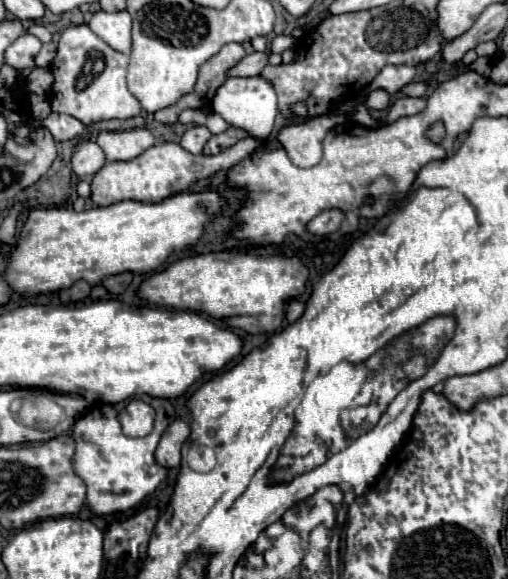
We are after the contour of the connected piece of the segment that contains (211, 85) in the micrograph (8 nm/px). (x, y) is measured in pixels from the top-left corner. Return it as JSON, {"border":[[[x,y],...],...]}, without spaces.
{"border":[[[233,42],[223,46],[213,58],[209,58],[201,68],[199,68],[199,76],[197,82],[191,90],[191,94],[185,94],[183,98],[179,98],[179,102],[175,102],[175,106],[167,106],[159,112],[155,112],[155,120],[165,122],[165,124],[173,124],[177,122],[179,114],[185,108],[211,108],[211,100],[217,92],[217,88],[225,82],[225,72],[235,66],[241,58],[245,56],[245,50],[241,44]]]}

